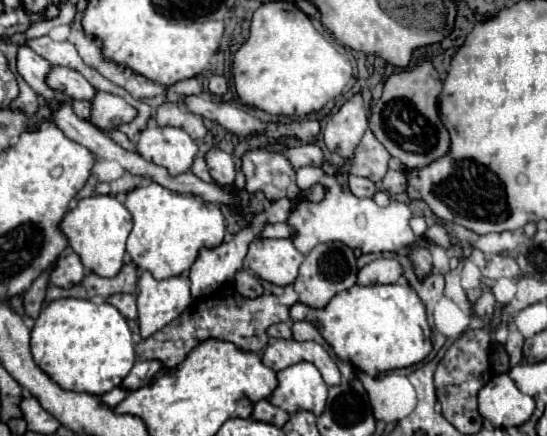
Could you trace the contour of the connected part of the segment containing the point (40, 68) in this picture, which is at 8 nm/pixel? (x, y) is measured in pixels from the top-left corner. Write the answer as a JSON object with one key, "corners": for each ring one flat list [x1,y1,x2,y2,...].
{"corners":[[28,46,18,48,16,70,26,80,26,84,36,94,42,94,48,104,56,104,56,100,68,100,68,96,60,96,60,92,52,92,52,88,48,88,48,84,44,80,44,76,48,74,48,68,50,68,50,64,42,56,32,52]]}

